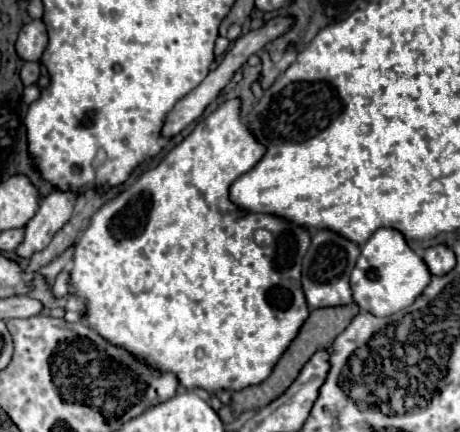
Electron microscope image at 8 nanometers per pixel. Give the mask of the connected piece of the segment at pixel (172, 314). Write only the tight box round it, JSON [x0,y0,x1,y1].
[71,97,311,393]

